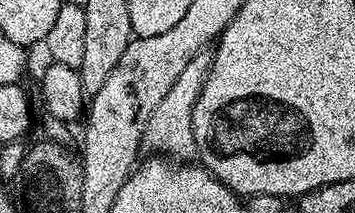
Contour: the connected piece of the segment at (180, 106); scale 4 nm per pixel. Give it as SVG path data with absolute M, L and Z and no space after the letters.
M205 49L194 53L194 57L190 57L186 69L182 69L182 73L178 73L178 78L174 80L174 85L170 85L166 97L162 97L162 101L158 101L158 105L155 106L154 111L150 113L150 117L146 121L142 140L145 152L148 150L152 151L148 153L159 153L172 161L192 161L197 158L198 152L192 132L192 114L194 113L194 105L202 93L202 85L211 68L211 50Z

